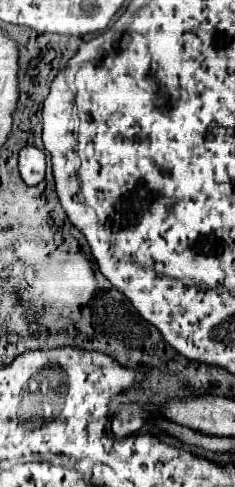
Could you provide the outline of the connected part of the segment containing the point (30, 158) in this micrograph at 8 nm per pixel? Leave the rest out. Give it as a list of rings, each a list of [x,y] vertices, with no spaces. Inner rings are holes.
[[[27,145],[19,151],[19,173],[27,185],[37,185],[43,181],[45,163],[47,163],[45,151],[33,145]]]

